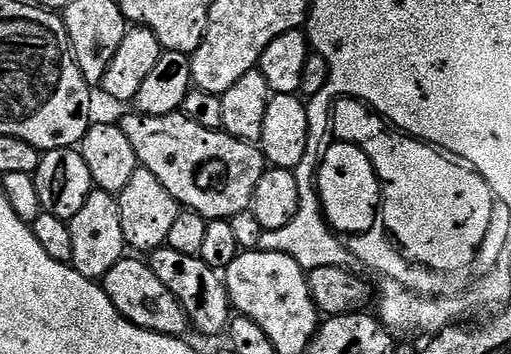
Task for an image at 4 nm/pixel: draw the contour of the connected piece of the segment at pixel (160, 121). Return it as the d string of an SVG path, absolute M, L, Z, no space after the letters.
M130 111L119 124L135 147L140 168L151 171L186 210L219 221L252 206L255 187L267 168L265 155L254 142L240 141L221 129L199 127L180 111L167 115Z

